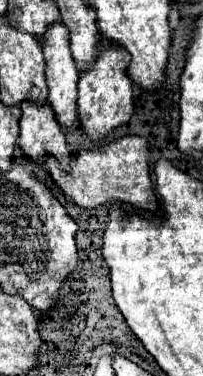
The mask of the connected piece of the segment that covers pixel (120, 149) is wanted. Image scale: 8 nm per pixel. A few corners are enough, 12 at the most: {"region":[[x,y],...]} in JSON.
{"region":[[125,136],[71,156],[53,182],[81,208],[123,202],[159,214],[149,144]]}

